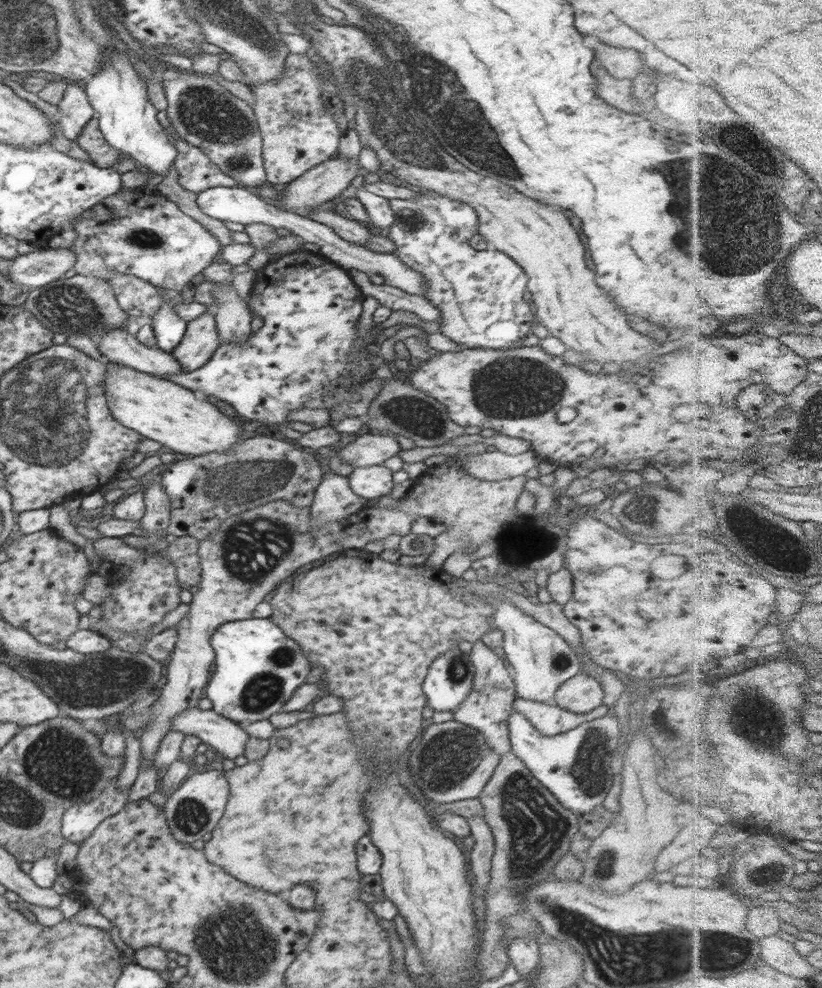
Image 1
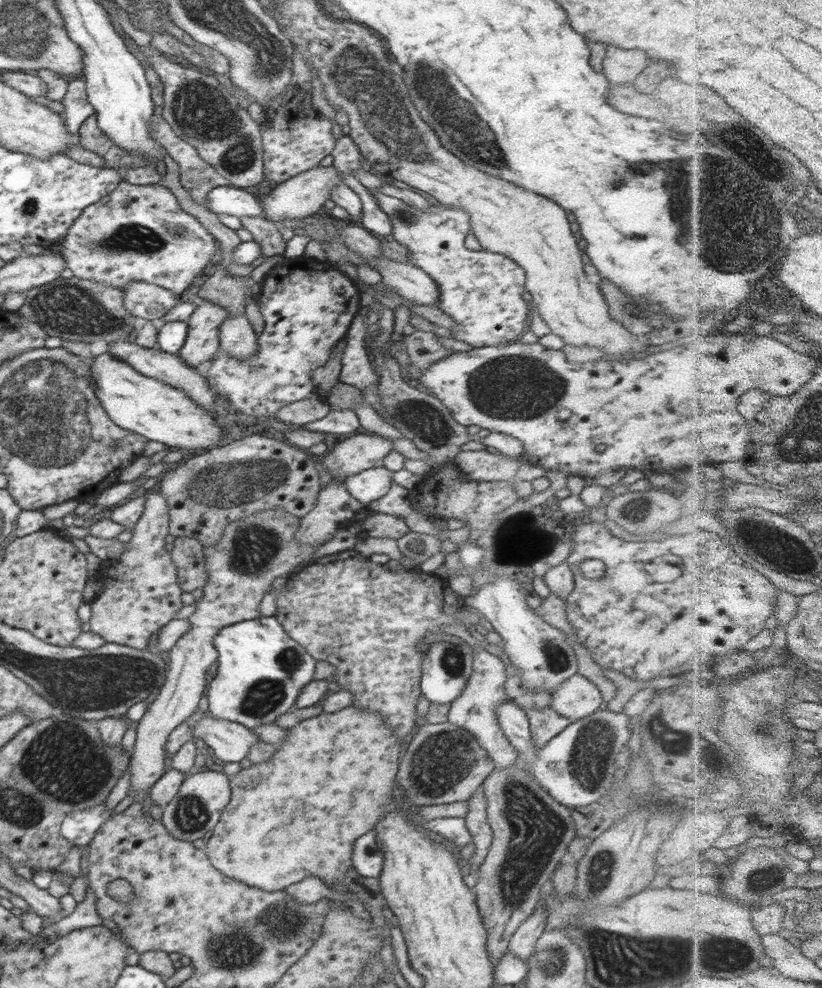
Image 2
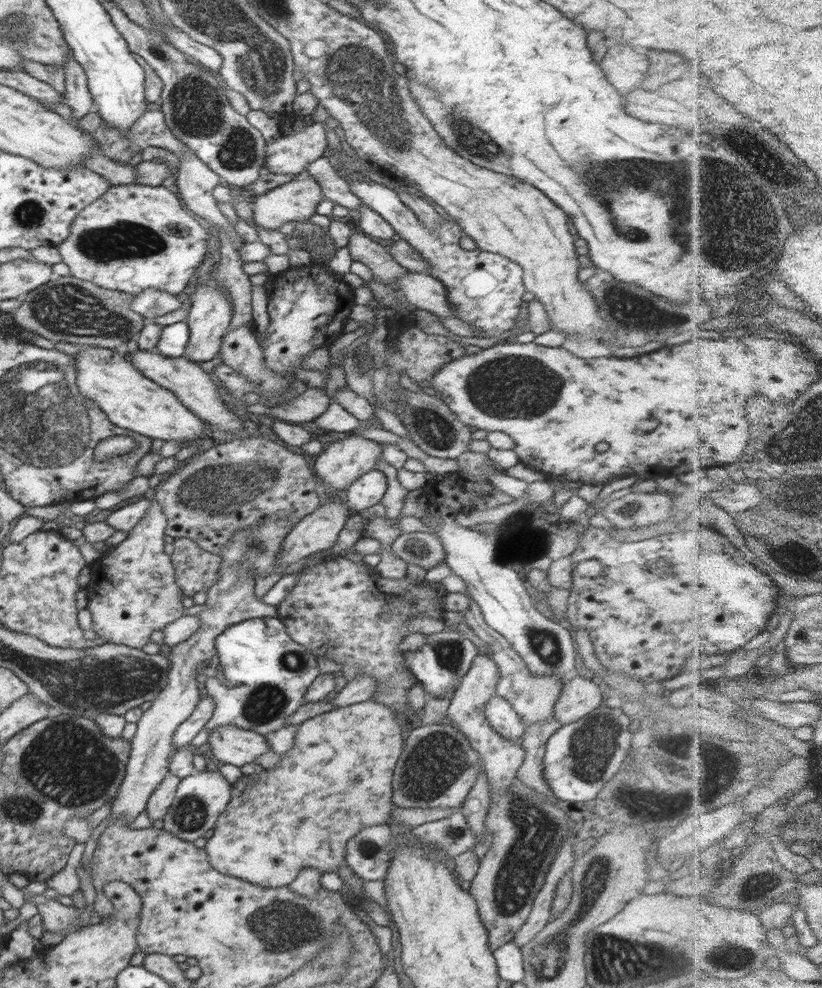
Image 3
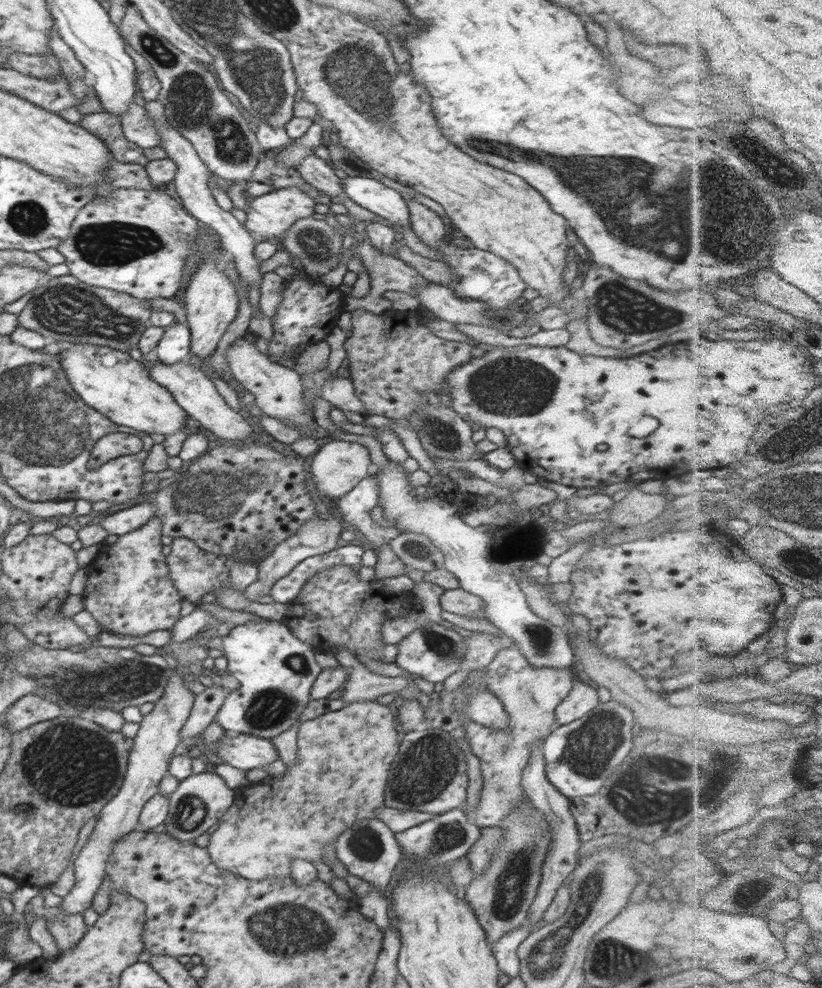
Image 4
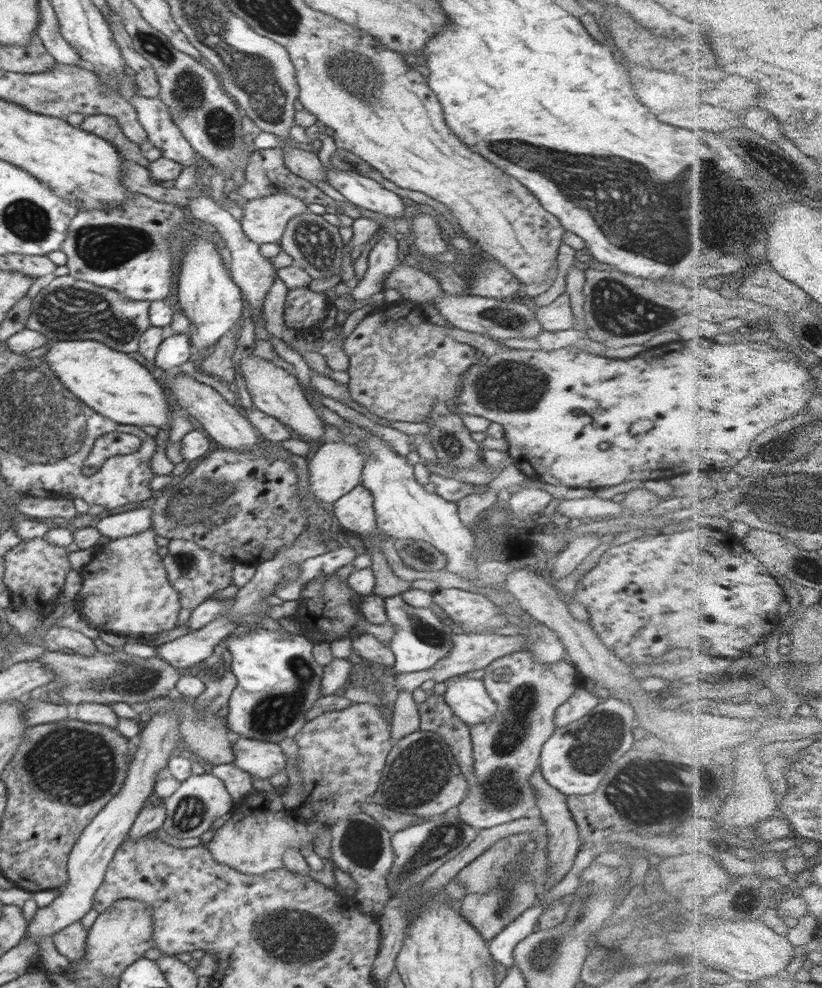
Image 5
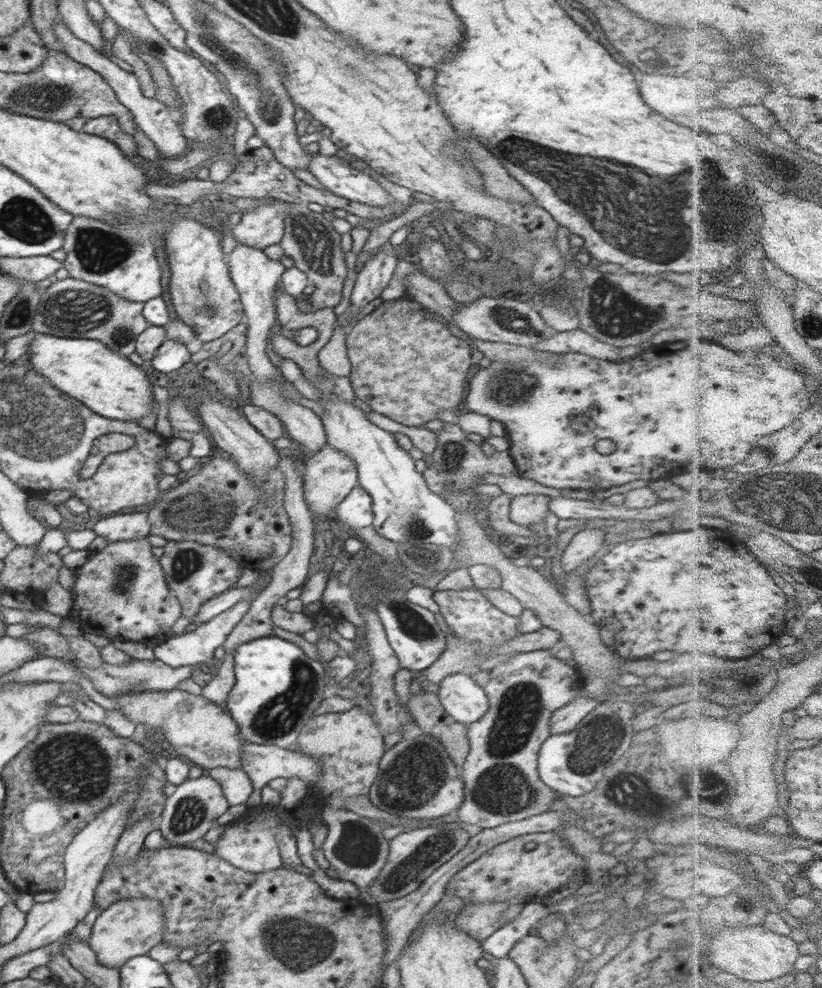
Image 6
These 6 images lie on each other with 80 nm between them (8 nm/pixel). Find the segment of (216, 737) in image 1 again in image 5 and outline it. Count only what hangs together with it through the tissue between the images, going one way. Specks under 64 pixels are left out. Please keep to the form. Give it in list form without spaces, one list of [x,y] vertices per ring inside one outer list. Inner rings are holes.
[[[240,737],[233,743],[233,762],[238,768],[256,778],[270,778],[289,765],[281,746],[274,742],[264,742]]]

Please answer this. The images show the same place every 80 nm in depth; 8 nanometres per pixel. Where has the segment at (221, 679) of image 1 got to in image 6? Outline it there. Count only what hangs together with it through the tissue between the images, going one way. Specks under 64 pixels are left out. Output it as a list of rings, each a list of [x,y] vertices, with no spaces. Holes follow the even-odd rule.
[[[261,636],[238,645],[234,651],[235,683],[226,697],[226,706],[234,718],[240,736],[254,744],[272,744],[288,749],[297,742],[302,727],[313,717],[316,707],[326,698],[325,669],[295,643],[277,637]]]

